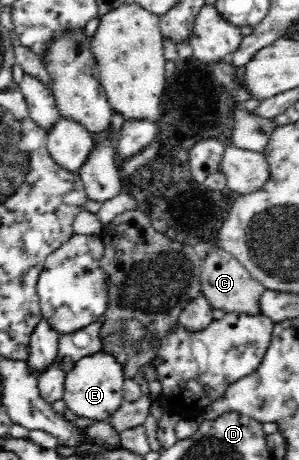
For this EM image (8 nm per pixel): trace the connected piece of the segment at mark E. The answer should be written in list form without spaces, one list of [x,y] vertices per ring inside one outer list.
[[[101,351],[74,362],[73,368],[65,376],[63,399],[68,409],[78,416],[108,421],[110,414],[116,413],[123,402],[125,380],[123,366],[115,359],[115,356]]]

